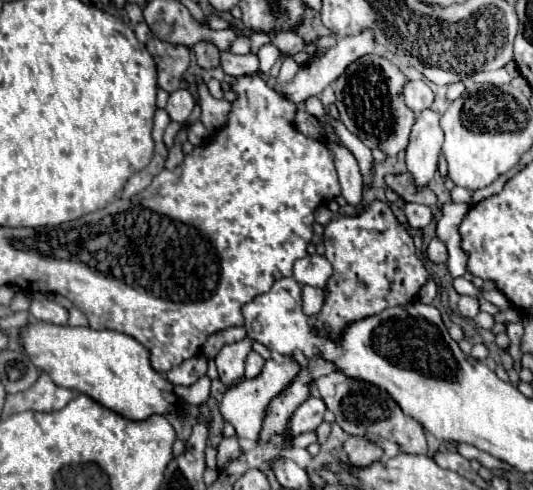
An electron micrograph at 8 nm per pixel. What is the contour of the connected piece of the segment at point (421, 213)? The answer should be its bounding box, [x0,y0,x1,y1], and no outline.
[405,203,431,229]

